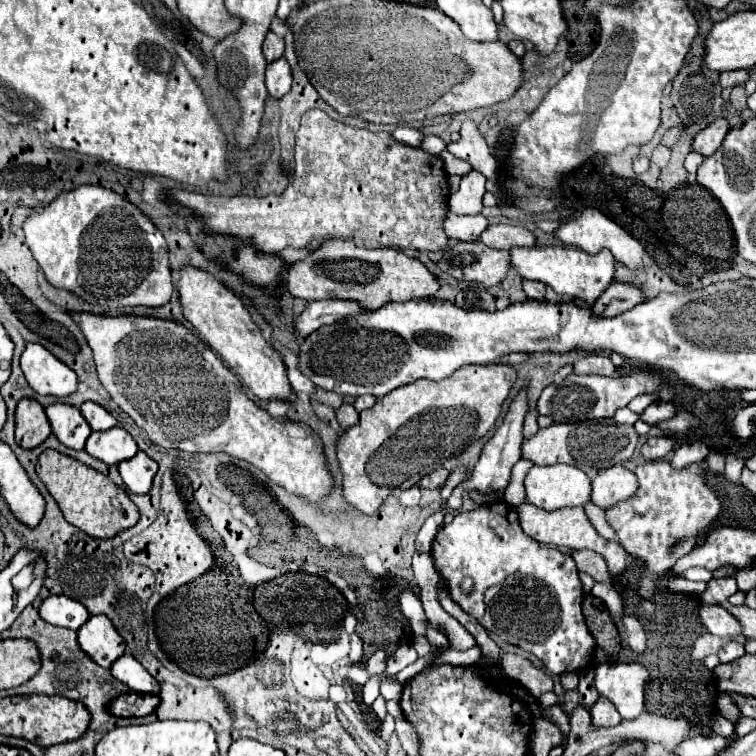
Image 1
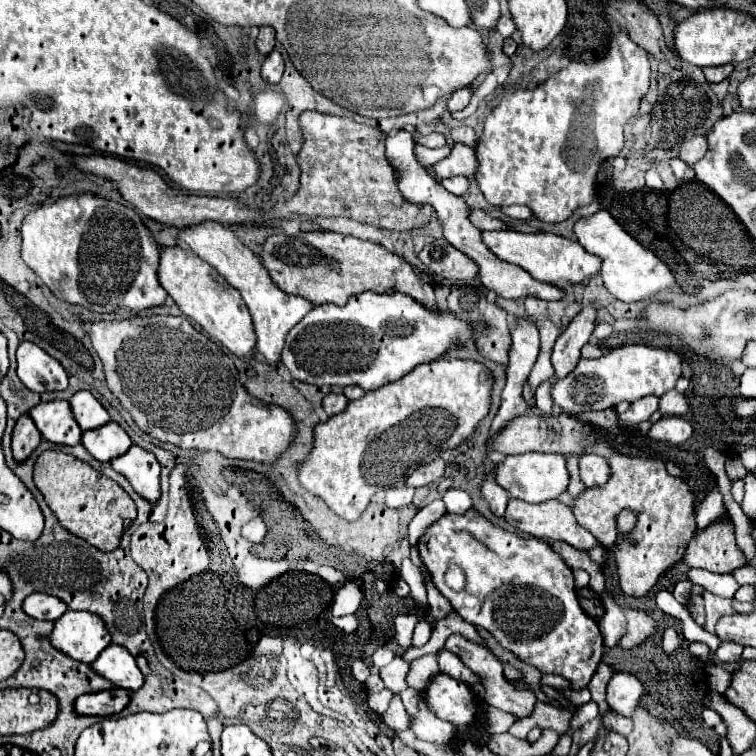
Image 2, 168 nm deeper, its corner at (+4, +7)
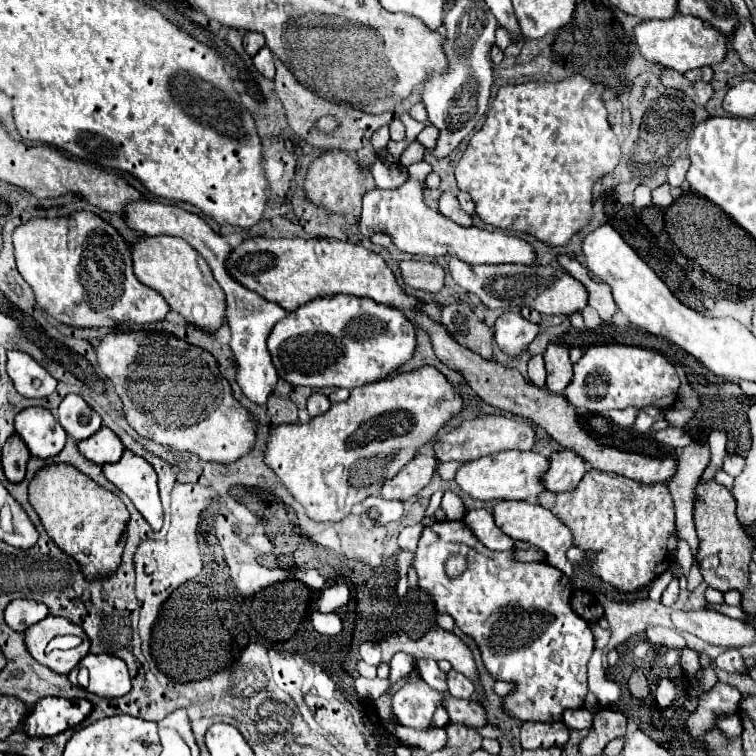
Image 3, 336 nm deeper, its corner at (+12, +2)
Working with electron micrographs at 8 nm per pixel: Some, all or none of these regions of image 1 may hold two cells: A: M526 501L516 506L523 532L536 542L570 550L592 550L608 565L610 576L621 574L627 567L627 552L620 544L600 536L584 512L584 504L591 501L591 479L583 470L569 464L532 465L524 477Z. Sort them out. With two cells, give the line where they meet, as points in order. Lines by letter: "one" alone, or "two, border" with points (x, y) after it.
A: two, border (526, 501), (545, 510), (574, 505), (583, 506)

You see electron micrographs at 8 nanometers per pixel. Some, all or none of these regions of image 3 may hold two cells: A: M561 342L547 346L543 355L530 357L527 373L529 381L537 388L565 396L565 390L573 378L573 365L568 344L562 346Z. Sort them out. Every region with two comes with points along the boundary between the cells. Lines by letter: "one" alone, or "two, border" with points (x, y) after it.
A: two, border (543, 355), (546, 372), (546, 388)

